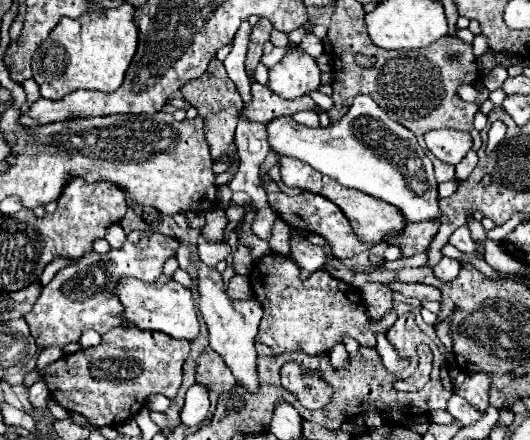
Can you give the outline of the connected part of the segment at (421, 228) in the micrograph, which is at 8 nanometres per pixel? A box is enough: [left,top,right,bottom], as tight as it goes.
[392,222,440,258]

